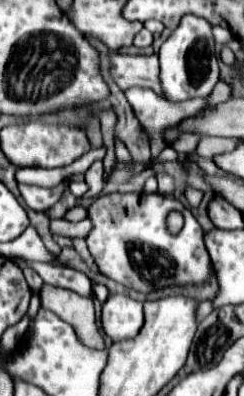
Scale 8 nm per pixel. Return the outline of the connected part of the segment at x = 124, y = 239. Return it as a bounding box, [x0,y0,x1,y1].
[87,193,211,293]

